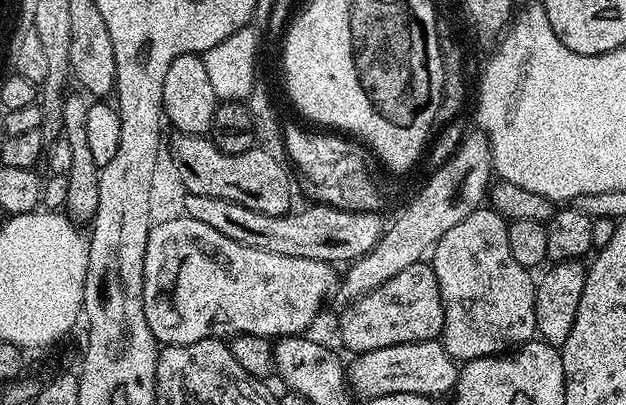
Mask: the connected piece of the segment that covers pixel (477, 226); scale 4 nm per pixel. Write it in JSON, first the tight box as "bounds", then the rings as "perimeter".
{"bounds":[430,208,536,364],"perimeter":[[[481,208],[470,212],[462,224],[454,224],[446,236],[437,240],[430,251],[430,265],[438,280],[438,292],[444,309],[444,333],[442,341],[446,352],[457,363],[463,364],[475,358],[491,358],[503,355],[513,348],[533,341],[536,333],[536,282],[533,275],[514,256],[510,256],[508,239],[509,219],[494,209]]]}

